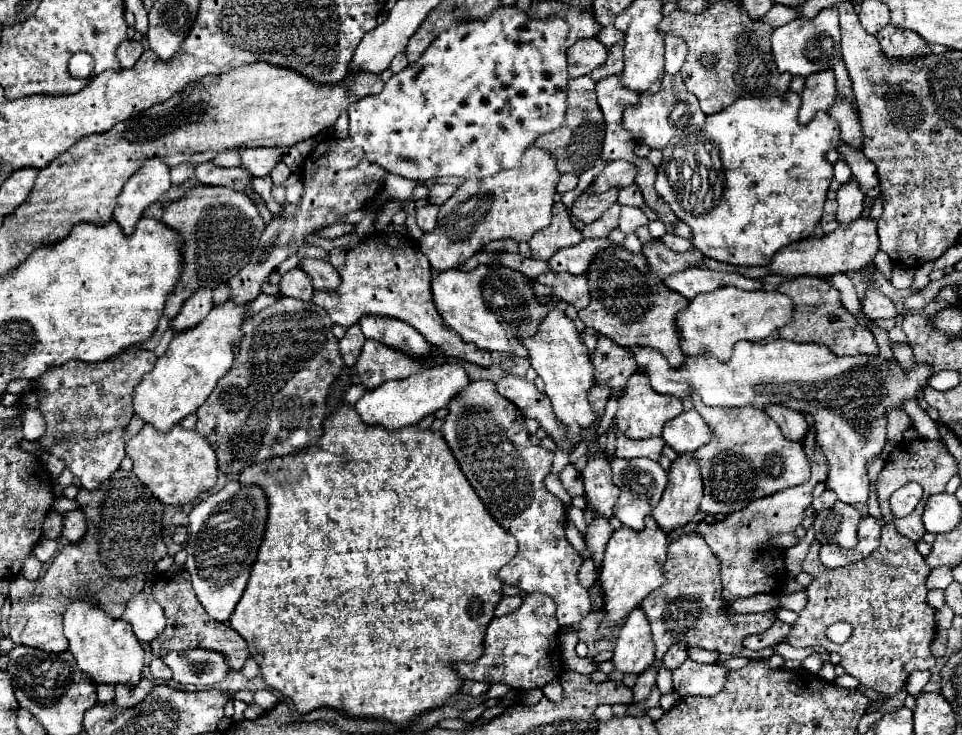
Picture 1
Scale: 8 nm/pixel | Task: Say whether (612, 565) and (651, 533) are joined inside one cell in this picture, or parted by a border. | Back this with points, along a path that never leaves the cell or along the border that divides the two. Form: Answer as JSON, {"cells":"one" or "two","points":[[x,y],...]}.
{"cells":"one","points":[[636,552]]}

